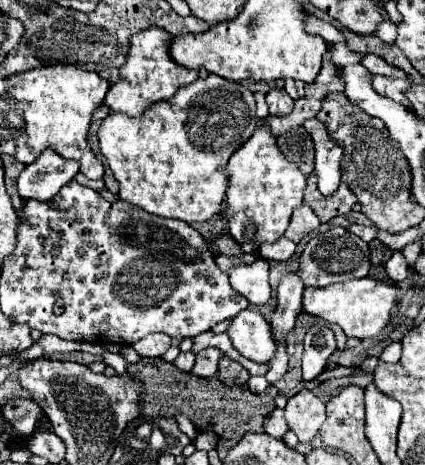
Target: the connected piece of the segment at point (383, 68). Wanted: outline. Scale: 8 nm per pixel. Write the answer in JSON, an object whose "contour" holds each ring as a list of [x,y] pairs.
{"contour":[[[368,54],[366,58],[362,58],[362,66],[370,72],[370,74],[382,74],[388,78],[404,78],[404,72],[398,72],[394,66],[388,66],[386,62],[382,62],[382,58],[378,58],[376,54]]]}

